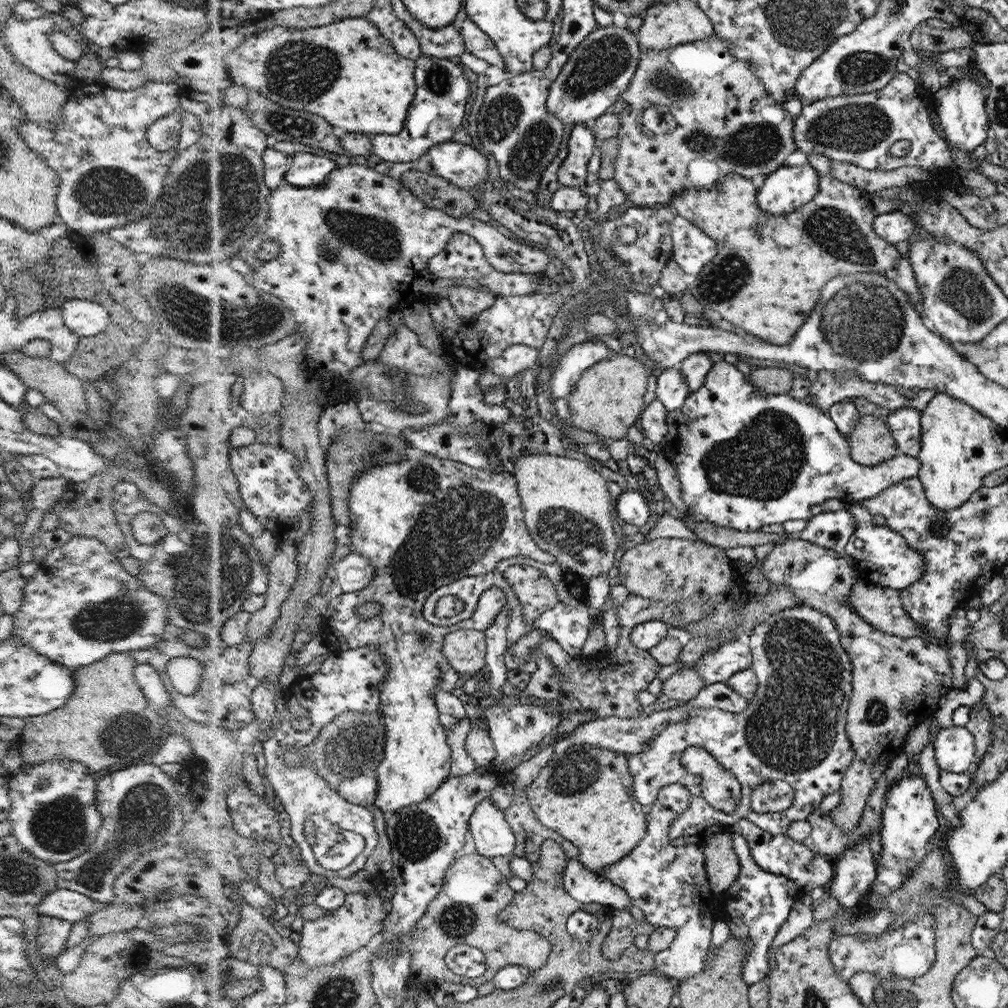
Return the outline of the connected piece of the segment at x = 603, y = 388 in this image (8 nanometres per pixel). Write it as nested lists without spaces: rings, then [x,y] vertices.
[[[614,354],[609,359],[603,359],[582,374],[571,398],[568,399],[571,424],[586,432],[593,432],[606,441],[622,440],[627,435],[628,428],[638,420],[638,415],[642,414],[643,398],[650,379],[652,377],[648,376],[646,364],[642,364],[634,357]]]

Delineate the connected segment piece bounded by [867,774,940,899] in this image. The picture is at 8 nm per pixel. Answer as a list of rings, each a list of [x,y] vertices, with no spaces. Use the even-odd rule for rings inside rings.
[[[908,774],[892,783],[890,791],[885,798],[884,826],[881,831],[879,843],[881,846],[880,859],[878,859],[877,875],[871,885],[868,896],[883,899],[887,894],[896,890],[919,864],[924,862],[928,850],[922,850],[928,840],[932,840],[936,830],[940,828],[936,806],[930,794],[929,783],[922,775]]]

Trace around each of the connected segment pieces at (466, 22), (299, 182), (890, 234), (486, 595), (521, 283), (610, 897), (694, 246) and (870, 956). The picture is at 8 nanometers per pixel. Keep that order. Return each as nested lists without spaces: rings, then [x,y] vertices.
[[[464,12],[461,13],[458,26],[465,40],[466,51],[485,60],[491,66],[505,68],[500,51],[496,48],[492,39],[486,33],[483,33]]]
[[[298,152],[292,155],[294,164],[288,171],[289,184],[299,187],[324,185],[329,176],[338,168],[338,162],[313,153]]]
[[[893,210],[890,213],[878,215],[873,225],[880,238],[884,238],[886,242],[897,246],[898,242],[904,242],[912,236],[915,221],[910,215]]]
[[[496,586],[483,591],[478,597],[475,610],[470,618],[455,624],[460,630],[475,629],[484,632],[493,625],[495,616],[506,605],[506,593]]]
[[[459,232],[455,240],[429,262],[429,269],[442,278],[458,278],[459,280],[475,279],[480,285],[499,297],[524,296],[536,292],[539,278],[533,273],[510,273],[496,270],[485,257],[482,245],[472,236]]]
[[[576,859],[568,860],[562,880],[570,896],[584,904],[603,905],[609,913],[612,910],[629,910],[631,900],[624,889],[612,884],[600,872],[584,868]]]
[[[678,215],[671,220],[670,228],[673,240],[671,258],[691,279],[717,255],[716,241],[687,218]]]
[[[924,914],[918,916],[917,922],[906,923],[904,927],[896,931],[885,932],[878,940],[856,939],[854,934],[836,936],[829,943],[829,954],[833,965],[837,968],[839,977],[849,982],[854,973],[872,973],[878,980],[887,982],[892,977],[913,979],[928,973],[930,967],[936,961],[936,938],[935,932],[938,923],[936,917]]]

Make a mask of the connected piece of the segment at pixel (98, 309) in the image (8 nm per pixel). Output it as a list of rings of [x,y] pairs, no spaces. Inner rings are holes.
[[[72,299],[64,303],[61,308],[64,324],[79,338],[101,334],[108,326],[108,311],[98,303]]]

